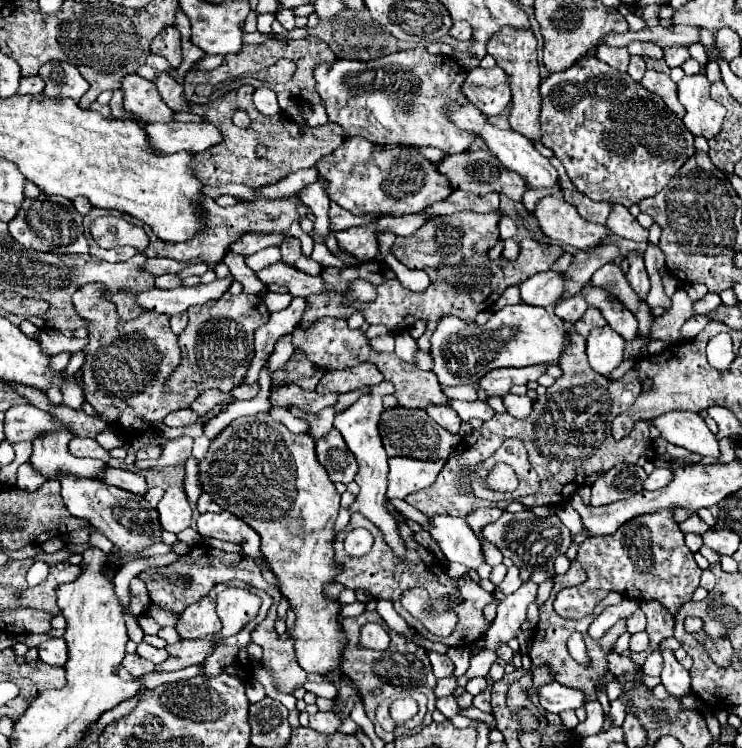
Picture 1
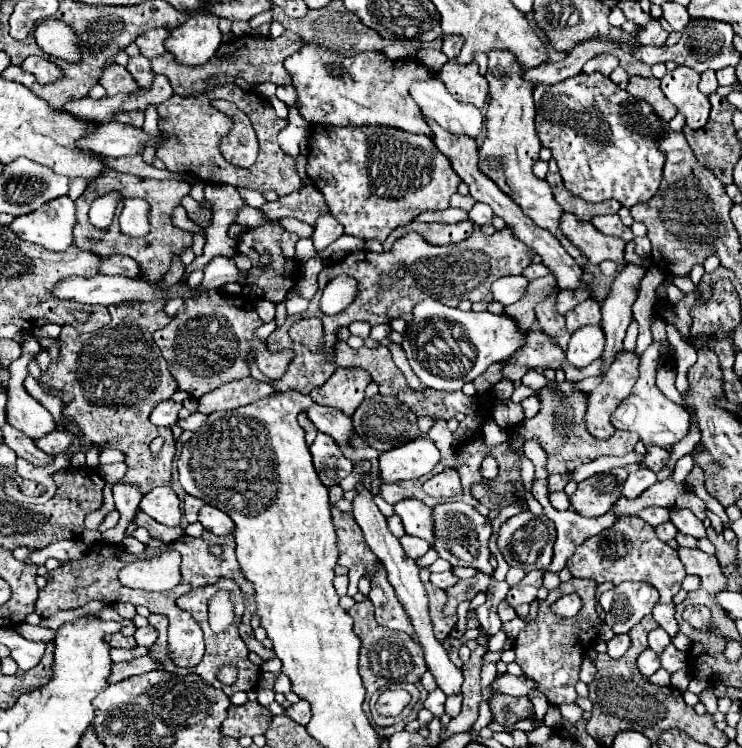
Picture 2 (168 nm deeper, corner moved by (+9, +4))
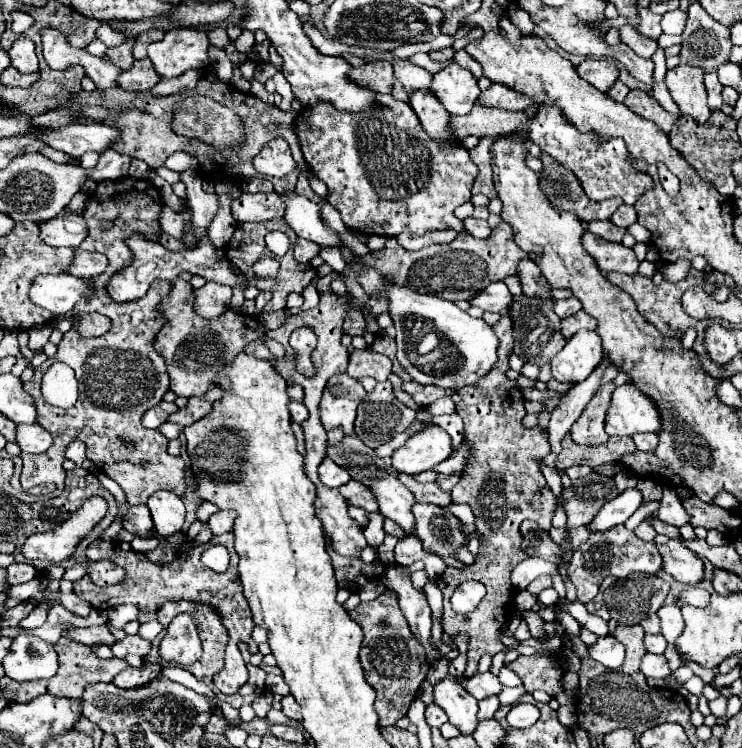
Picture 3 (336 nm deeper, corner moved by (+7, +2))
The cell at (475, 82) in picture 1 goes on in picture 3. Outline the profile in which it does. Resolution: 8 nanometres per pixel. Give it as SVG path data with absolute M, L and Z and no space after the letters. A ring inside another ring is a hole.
M450 64L448 68L434 74L432 92L448 114L468 114L476 104L480 88L470 70Z

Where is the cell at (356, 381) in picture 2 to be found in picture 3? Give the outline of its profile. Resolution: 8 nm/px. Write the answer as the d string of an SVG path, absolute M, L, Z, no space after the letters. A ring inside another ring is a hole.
M348 374L332 376L324 388L320 402L322 426L326 430L342 428L344 434L354 434L354 418L360 400L366 396L362 384Z

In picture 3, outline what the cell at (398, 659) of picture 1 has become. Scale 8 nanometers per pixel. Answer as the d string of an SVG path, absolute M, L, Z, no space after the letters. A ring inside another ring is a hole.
M386 590L372 602L360 602L354 610L350 610L350 616L364 632L360 664L368 684L376 690L374 706L380 716L380 726L388 726L406 714L410 702L418 694L422 680L426 678L426 672L430 670L430 662L424 658L424 646L420 646L416 636L410 632L406 618L402 618L398 598L392 590ZM388 704L392 704L394 710L388 710Z

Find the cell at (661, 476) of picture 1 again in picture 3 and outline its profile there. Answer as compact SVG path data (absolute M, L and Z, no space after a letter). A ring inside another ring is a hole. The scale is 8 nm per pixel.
M628 488L626 492L618 494L610 502L602 506L602 510L596 514L596 518L588 524L588 530L592 532L606 532L612 526L624 524L640 506L640 492L636 488Z

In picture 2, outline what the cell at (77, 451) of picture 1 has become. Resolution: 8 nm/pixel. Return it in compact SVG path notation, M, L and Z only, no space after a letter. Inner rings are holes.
M54 430L54 432L50 432L48 436L44 436L44 438L40 438L40 440L34 440L34 444L36 444L40 450L44 450L44 452L48 452L48 454L52 454L52 456L66 452L72 442L74 442L74 434L70 434L70 432L66 432L66 430Z

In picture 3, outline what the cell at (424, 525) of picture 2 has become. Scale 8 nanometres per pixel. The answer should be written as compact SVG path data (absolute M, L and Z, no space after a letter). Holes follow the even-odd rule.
M344 436L340 444L326 446L326 456L332 458L332 462L336 462L338 466L344 466L356 482L364 482L364 486L368 486L368 490L372 490L372 494L378 502L378 512L384 518L394 520L404 532L410 532L414 528L416 522L414 522L414 514L410 512L410 508L414 504L414 496L398 480L398 470L392 464L386 464L382 458L378 458L376 452L372 448L364 446L364 442L360 442L358 436Z

